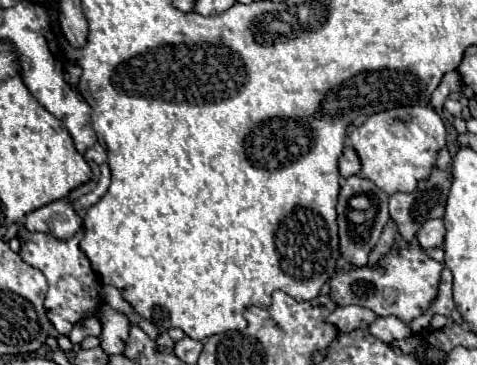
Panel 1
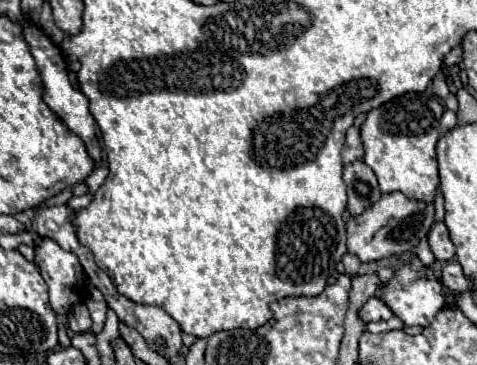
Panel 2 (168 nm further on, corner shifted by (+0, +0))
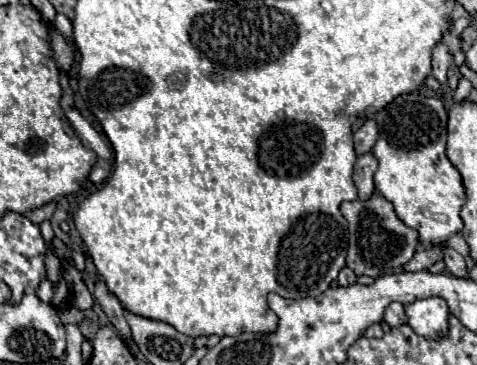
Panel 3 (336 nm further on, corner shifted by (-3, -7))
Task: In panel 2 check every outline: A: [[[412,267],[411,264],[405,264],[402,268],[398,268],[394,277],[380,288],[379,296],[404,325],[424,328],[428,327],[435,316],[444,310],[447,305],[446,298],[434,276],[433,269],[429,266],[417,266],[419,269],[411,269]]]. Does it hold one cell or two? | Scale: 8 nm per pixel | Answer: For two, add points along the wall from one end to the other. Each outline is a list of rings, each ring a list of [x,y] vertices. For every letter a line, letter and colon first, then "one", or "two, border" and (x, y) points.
A: one

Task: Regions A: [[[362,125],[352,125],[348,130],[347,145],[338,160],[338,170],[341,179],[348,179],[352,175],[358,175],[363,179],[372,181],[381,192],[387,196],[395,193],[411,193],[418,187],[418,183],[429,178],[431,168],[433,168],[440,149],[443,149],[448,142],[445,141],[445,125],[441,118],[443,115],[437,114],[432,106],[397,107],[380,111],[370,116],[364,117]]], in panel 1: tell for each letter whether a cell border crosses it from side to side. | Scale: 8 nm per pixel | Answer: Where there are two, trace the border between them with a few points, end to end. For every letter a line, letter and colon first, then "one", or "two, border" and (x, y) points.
A: two, border (347, 145), (355, 151), (359, 159), (359, 173)

